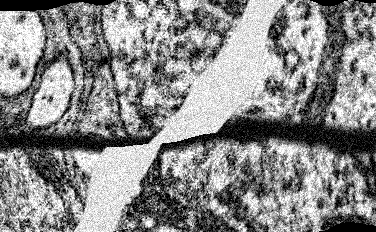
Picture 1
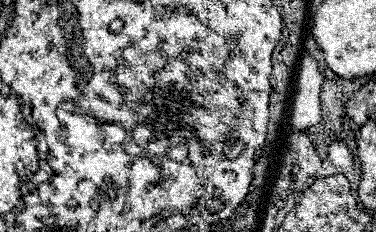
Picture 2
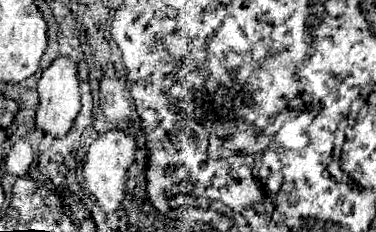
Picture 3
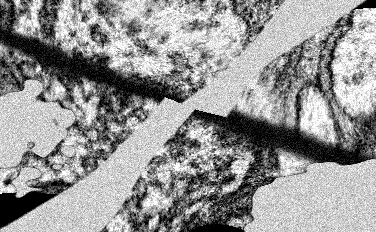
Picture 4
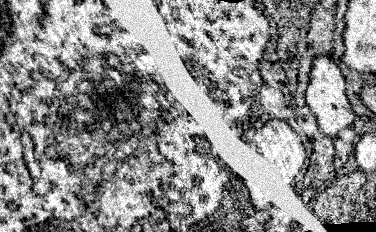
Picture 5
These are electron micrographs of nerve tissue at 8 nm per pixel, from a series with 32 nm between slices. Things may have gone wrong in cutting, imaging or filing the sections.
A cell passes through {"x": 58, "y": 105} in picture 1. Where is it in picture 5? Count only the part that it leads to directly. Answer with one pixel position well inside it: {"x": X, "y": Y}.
{"x": 326, "y": 98}

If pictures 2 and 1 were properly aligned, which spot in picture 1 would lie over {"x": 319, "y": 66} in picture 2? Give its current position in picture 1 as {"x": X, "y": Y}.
{"x": 41, "y": 81}

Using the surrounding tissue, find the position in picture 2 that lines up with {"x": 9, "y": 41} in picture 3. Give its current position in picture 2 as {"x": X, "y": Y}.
{"x": 357, "y": 32}

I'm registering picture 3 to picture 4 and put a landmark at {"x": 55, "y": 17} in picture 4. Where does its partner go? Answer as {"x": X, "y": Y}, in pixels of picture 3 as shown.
{"x": 310, "y": 2}

